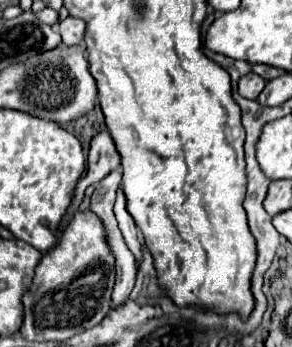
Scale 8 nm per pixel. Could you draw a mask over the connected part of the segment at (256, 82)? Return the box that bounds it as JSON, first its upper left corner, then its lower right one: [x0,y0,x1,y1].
[239,72,265,100]

